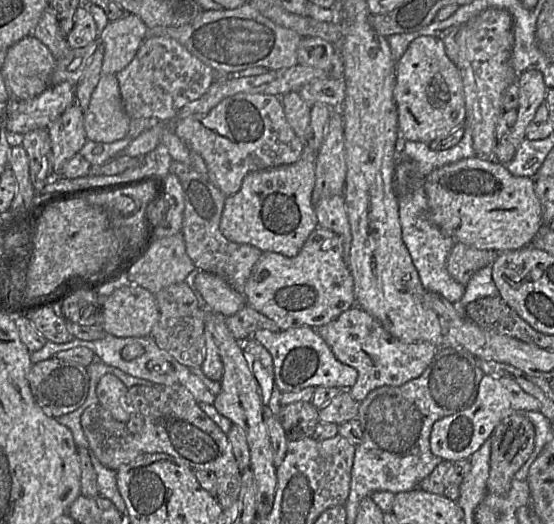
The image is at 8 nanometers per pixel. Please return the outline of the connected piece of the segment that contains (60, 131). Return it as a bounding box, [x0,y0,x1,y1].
[46,103,88,176]

